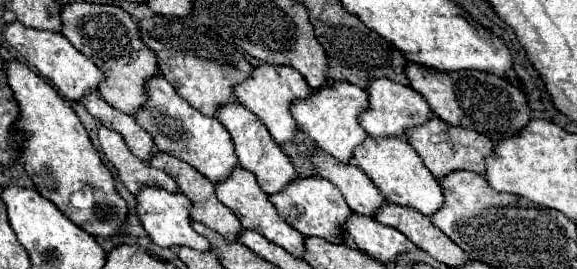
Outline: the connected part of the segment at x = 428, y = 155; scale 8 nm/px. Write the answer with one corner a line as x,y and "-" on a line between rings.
434,118
418,128
410,128
408,142
414,146
414,150
424,160
426,168
436,178
444,178
444,176
452,174
452,170
470,170
476,174
484,174
486,158
494,156
492,140
488,140
486,136
482,136
474,130
466,130
460,126
446,126
446,122
442,122
440,118

